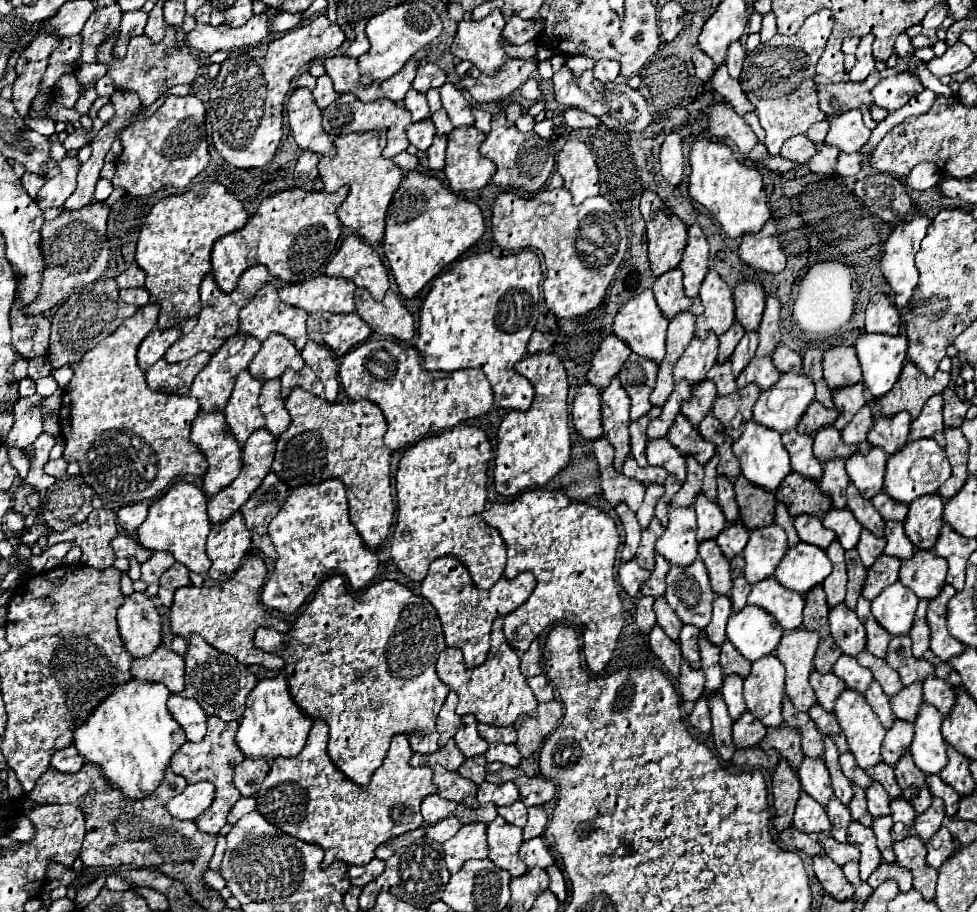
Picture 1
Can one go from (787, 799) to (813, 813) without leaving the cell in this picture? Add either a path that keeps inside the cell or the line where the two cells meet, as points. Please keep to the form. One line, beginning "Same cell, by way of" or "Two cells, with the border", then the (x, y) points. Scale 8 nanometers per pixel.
Two cells, with the border (792, 827), (795, 808), (797, 807), (797, 802), (801, 797), (802, 791)

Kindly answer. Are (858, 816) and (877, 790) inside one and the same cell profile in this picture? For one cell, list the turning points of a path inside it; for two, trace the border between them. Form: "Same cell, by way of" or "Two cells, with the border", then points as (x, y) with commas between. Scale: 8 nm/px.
Two cells, with the border (866, 789), (868, 811), (871, 813), (871, 816), (874, 816), (874, 818)

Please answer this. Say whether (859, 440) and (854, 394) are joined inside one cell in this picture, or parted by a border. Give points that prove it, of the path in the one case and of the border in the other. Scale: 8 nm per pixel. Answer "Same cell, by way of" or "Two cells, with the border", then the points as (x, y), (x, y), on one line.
Two cells, with the border (841, 431), (844, 430), (844, 427), (847, 427), (847, 424), (851, 422), (855, 414), (859, 413), (859, 410), (868, 405)

